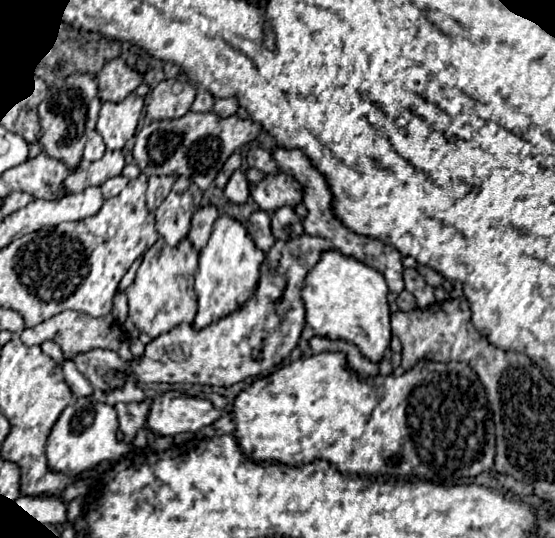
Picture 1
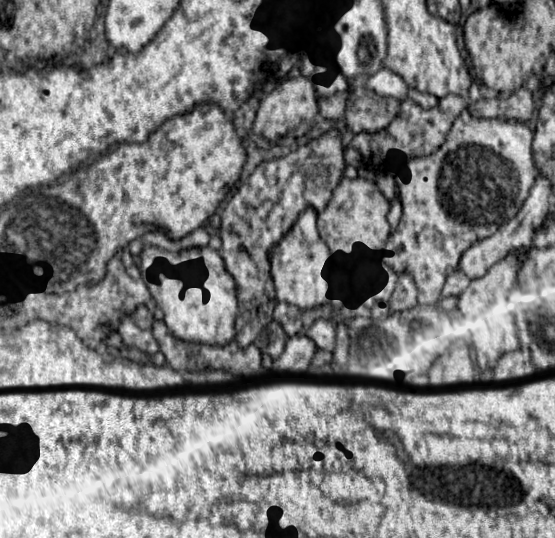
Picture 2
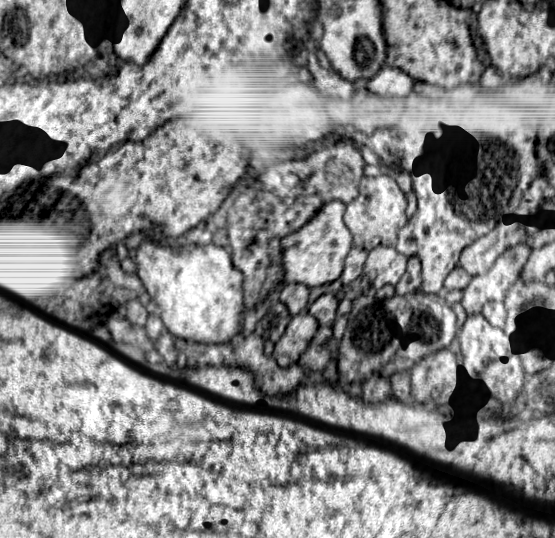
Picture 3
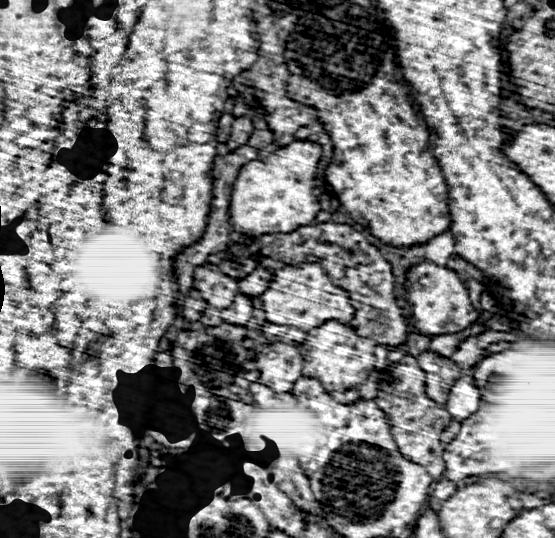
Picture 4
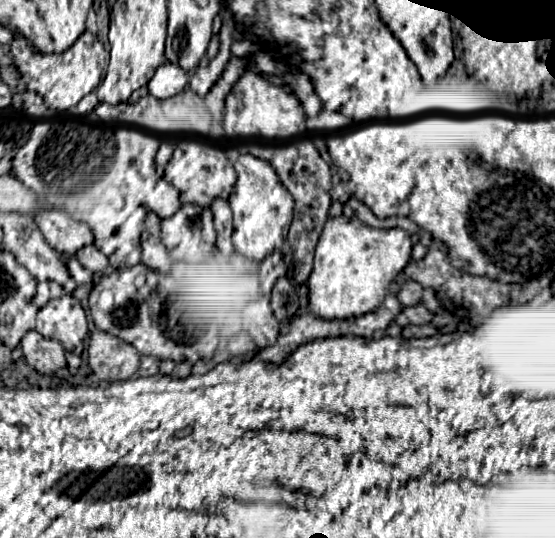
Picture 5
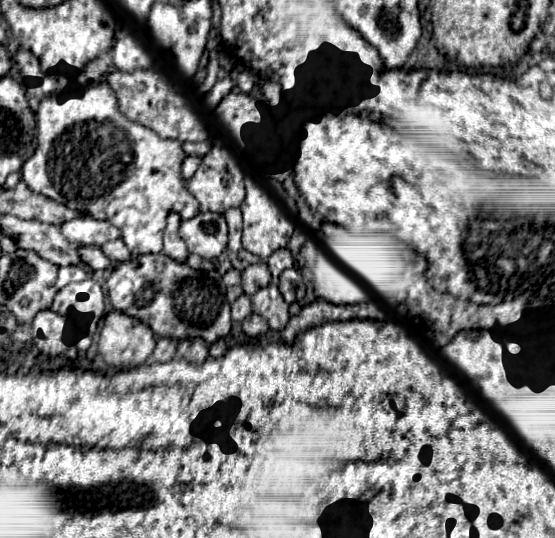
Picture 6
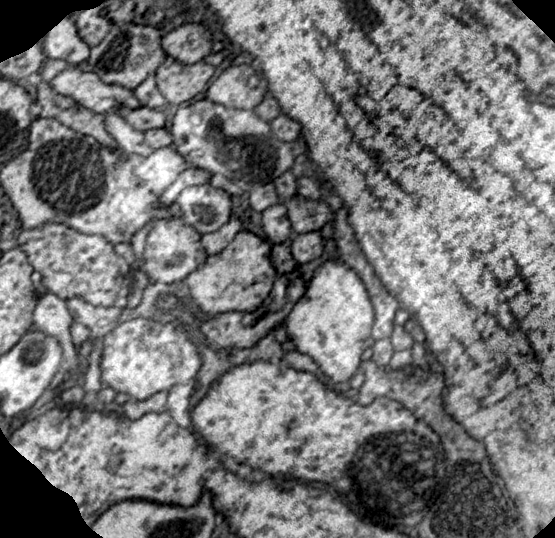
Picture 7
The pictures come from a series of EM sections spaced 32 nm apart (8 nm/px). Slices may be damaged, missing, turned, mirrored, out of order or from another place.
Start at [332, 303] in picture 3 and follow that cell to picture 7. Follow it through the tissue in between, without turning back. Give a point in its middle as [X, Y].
[276, 224]

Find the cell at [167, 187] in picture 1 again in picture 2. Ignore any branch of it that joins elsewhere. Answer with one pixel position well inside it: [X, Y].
[405, 296]

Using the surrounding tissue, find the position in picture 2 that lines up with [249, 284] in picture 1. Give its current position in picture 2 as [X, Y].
[279, 270]

